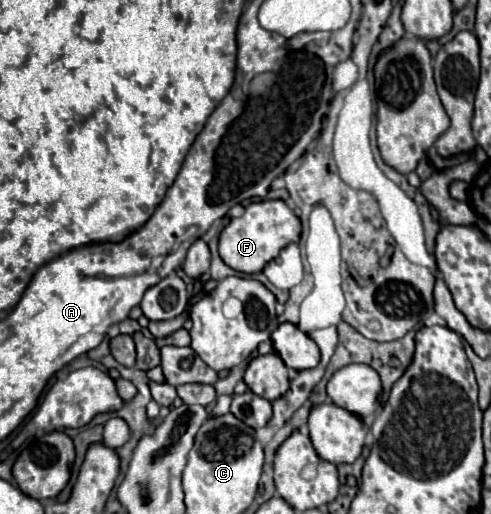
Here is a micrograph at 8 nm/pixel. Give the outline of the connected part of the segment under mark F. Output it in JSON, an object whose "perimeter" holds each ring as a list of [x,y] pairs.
{"perimeter":[[[281,199],[259,201],[251,203],[241,217],[231,219],[229,225],[221,231],[219,255],[231,269],[251,275],[263,271],[263,267],[271,259],[275,259],[275,255],[279,255],[279,251],[287,247],[287,243],[299,241],[299,235],[301,235],[301,221],[285,201]]]}

